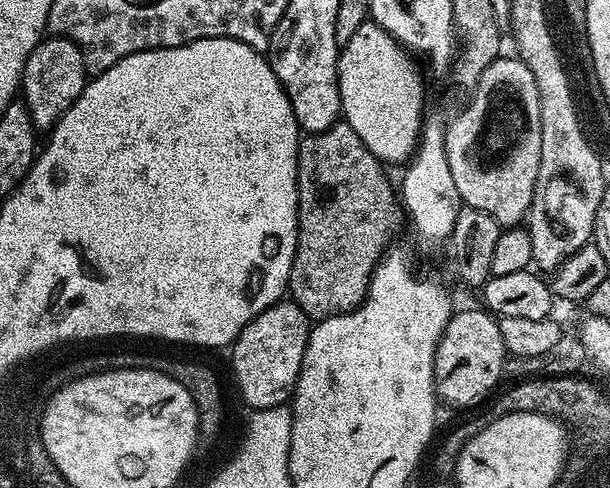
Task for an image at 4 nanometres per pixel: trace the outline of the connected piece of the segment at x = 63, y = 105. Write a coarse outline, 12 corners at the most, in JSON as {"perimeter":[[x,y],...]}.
{"perimeter":[[48,36],[26,60],[22,101],[51,131],[89,78],[82,52]]}

